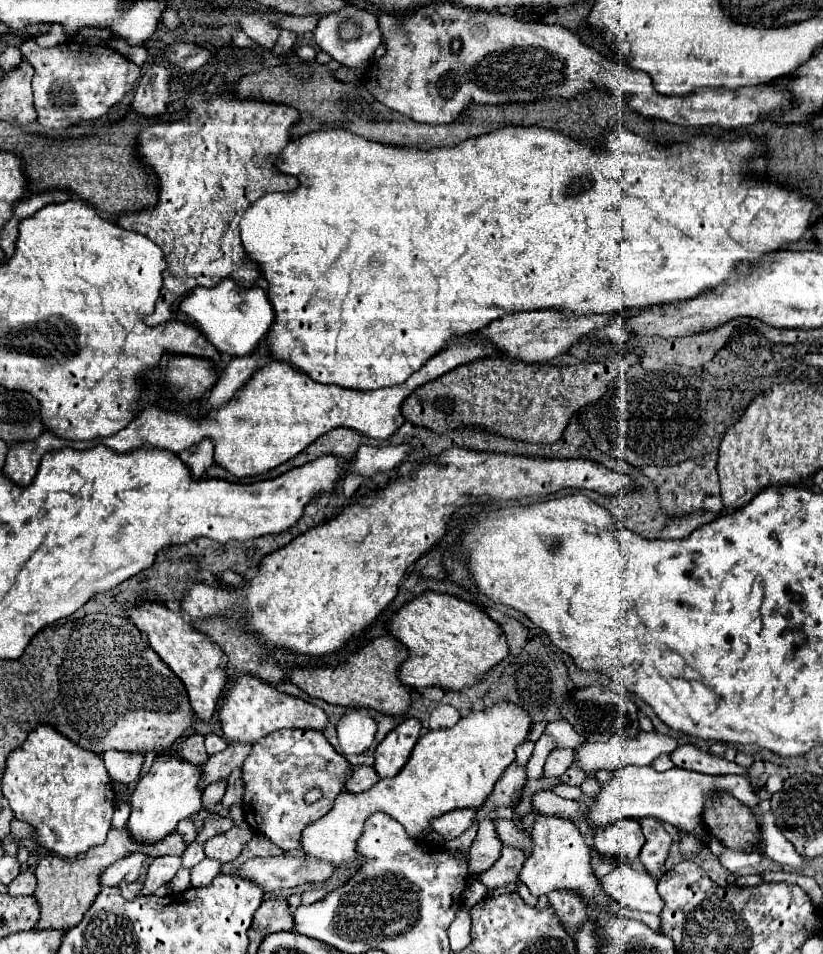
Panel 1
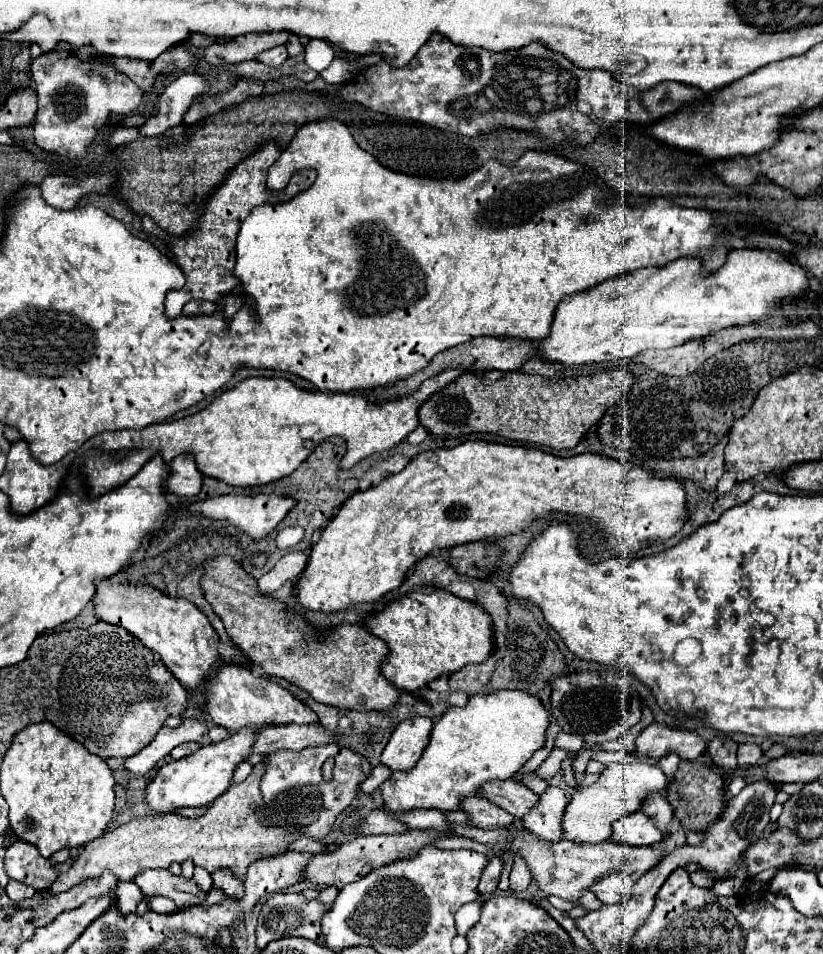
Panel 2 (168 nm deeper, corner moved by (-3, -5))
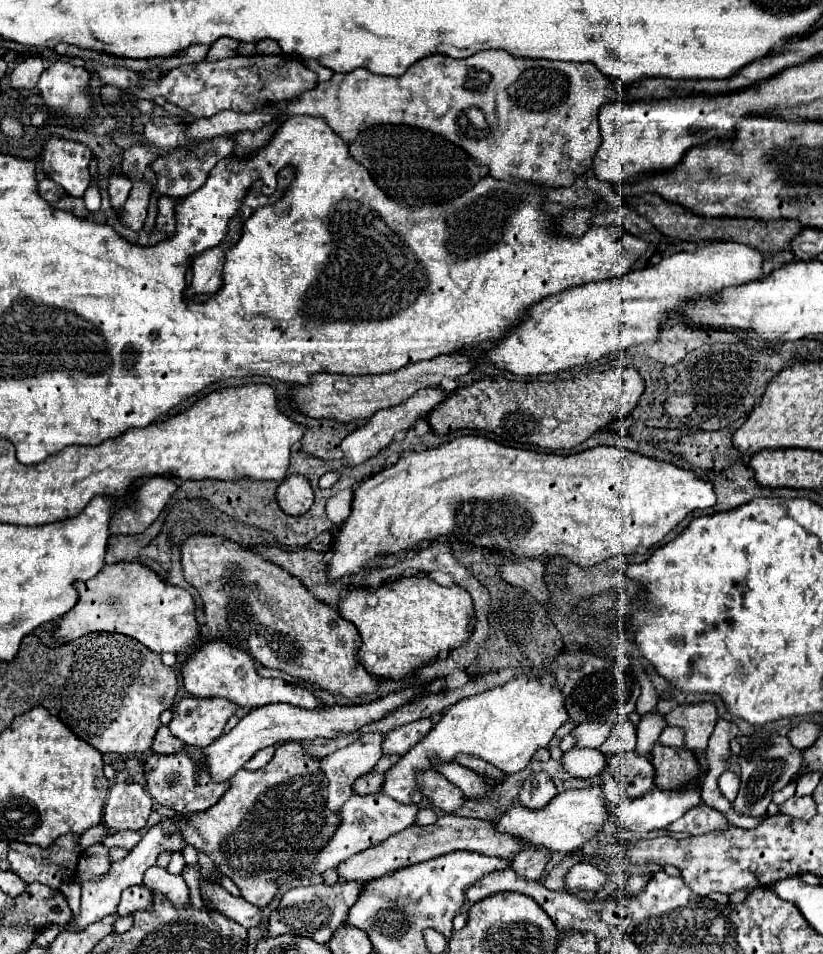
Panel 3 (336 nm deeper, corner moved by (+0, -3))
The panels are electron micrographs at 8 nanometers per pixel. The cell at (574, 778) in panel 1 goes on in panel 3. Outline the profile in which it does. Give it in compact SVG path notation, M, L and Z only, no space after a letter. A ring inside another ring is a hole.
M658 712L656 714L646 714L646 716L640 718L640 722L636 726L636 732L638 732L638 742L636 742L636 748L634 748L636 754L640 752L640 756L650 758L650 752L656 746L658 736L664 728L662 720L664 720L664 716L658 714Z

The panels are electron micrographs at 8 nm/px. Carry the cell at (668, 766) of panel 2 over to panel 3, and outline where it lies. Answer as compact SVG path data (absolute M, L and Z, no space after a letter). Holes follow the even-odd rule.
M666 728L660 734L660 744L668 748L680 748L684 744L682 740L682 730L680 728Z

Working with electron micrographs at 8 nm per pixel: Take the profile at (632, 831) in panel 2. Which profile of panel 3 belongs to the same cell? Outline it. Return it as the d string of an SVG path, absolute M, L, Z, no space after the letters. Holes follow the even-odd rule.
M700 780L694 786L682 790L660 790L646 800L622 800L613 808L617 825L630 832L664 832L674 820L684 816L694 804L700 802Z

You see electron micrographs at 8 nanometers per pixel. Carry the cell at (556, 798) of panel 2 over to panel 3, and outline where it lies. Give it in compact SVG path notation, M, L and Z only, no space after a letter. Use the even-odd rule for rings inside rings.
M534 774L530 776L522 790L520 790L520 806L528 808L528 810L540 810L546 804L550 804L550 800L558 794L554 782L544 774Z

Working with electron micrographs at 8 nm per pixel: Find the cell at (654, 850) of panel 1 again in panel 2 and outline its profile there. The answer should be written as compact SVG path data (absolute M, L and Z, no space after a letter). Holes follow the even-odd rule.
M651 794L645 800L645 806L641 806L641 810L649 818L653 818L659 828L667 828L669 822L673 820L673 808L671 808L671 804L667 802L667 798L663 794Z

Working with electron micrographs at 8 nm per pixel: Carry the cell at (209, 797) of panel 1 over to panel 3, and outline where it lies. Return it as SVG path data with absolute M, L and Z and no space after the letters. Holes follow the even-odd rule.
M264 748L264 750L256 752L256 754L244 764L244 770L258 770L258 768L262 768L262 766L270 760L270 756L274 756L274 748Z

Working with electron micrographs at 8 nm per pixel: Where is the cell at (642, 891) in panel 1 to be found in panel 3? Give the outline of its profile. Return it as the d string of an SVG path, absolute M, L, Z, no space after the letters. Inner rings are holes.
M578 862L566 874L566 884L570 892L576 892L576 890L600 892L606 886L606 882L608 882L608 874L602 872L592 862Z

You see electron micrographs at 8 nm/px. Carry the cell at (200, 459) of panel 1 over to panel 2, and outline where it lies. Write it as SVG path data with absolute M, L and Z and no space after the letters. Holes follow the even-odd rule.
M177 456L169 464L165 488L167 488L167 492L171 492L179 498L189 498L189 496L199 494L201 480L203 480L203 476L195 466L193 456Z

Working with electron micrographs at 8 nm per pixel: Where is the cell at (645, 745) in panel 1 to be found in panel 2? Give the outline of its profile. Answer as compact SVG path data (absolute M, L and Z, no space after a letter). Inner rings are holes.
M653 722L637 736L635 754L659 760L663 754L677 752L685 760L695 760L705 752L705 748L705 740L691 730L675 726L671 728L663 722Z

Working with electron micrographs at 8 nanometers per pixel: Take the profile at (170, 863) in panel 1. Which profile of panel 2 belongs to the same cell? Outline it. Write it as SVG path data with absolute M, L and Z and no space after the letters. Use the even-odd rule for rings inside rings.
M119 882L119 888L117 888L117 906L121 906L121 914L131 914L137 904L143 900L141 896L141 890L137 888L135 882Z

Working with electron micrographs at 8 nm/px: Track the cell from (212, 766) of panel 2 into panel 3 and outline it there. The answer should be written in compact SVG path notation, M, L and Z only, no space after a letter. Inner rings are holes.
M418 688L402 690L396 694L382 696L376 702L364 704L364 706L334 706L334 708L316 708L316 710L304 710L294 708L290 704L274 704L258 708L258 712L248 712L242 716L242 720L236 724L234 730L228 734L222 734L212 744L204 748L204 766L208 768L212 782L226 782L230 776L234 776L238 770L244 768L244 764L262 748L274 746L278 742L286 740L314 740L314 738L332 738L338 732L354 732L362 728L364 724L370 724L374 720L380 720L388 712L396 710L398 706L414 700L418 694Z

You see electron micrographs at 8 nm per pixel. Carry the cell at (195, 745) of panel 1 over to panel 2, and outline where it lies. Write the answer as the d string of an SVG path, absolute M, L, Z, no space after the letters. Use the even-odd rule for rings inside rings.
M187 742L187 744L175 746L175 748L169 752L169 756L171 756L171 760L181 760L181 758L187 758L189 754L193 754L197 748L199 748L197 742Z

